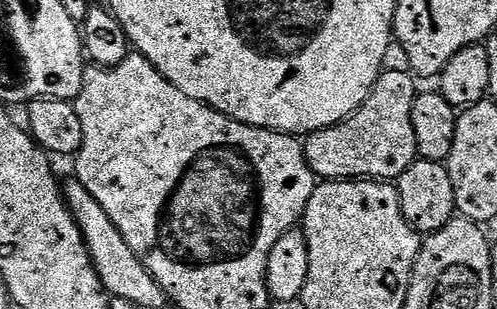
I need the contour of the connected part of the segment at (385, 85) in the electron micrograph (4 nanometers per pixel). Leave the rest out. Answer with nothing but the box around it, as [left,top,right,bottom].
[304,70,420,181]

